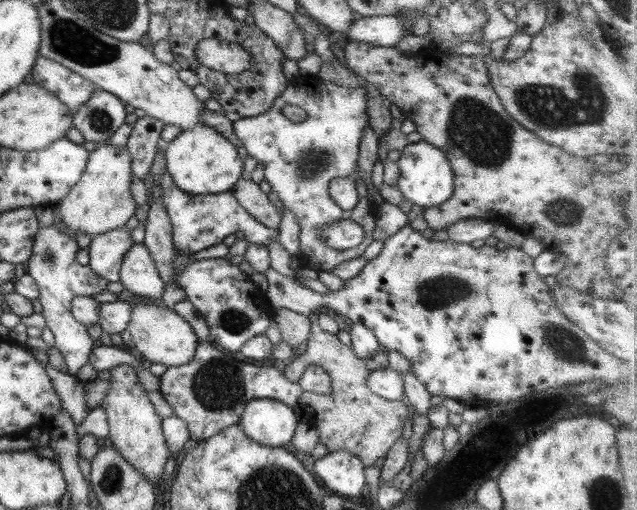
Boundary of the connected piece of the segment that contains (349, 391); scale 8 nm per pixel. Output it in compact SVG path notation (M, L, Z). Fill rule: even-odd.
M311 323L303 347L297 351L292 363L281 367L281 370L288 381L296 382L306 365L324 368L331 381L330 395L304 394L298 398L297 406L302 408L306 419L312 420L312 426L318 432L318 442L328 452L342 450L352 453L365 468L374 465L376 459L386 457L394 442L402 435L404 420L412 417L404 399L386 401L374 395L366 385L366 376L370 371L364 362L354 354L350 346L340 343L335 335L322 331L317 323Z

